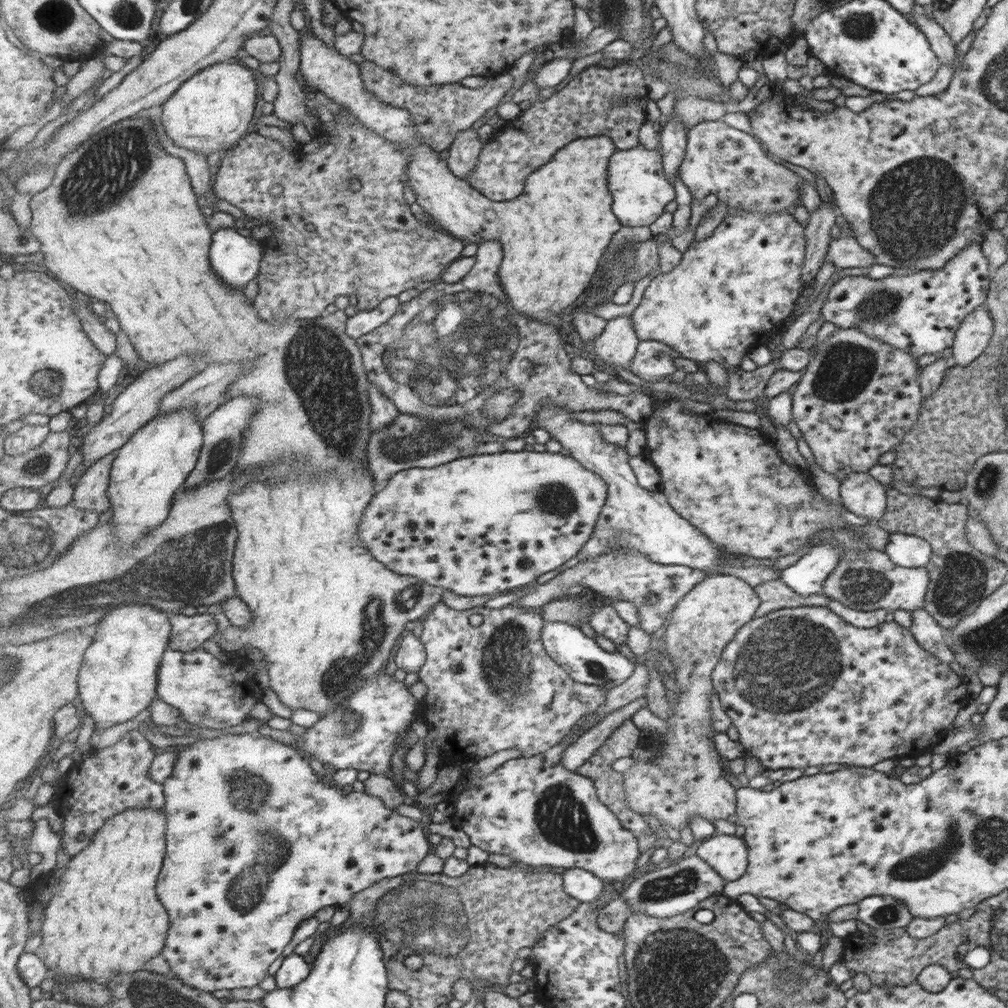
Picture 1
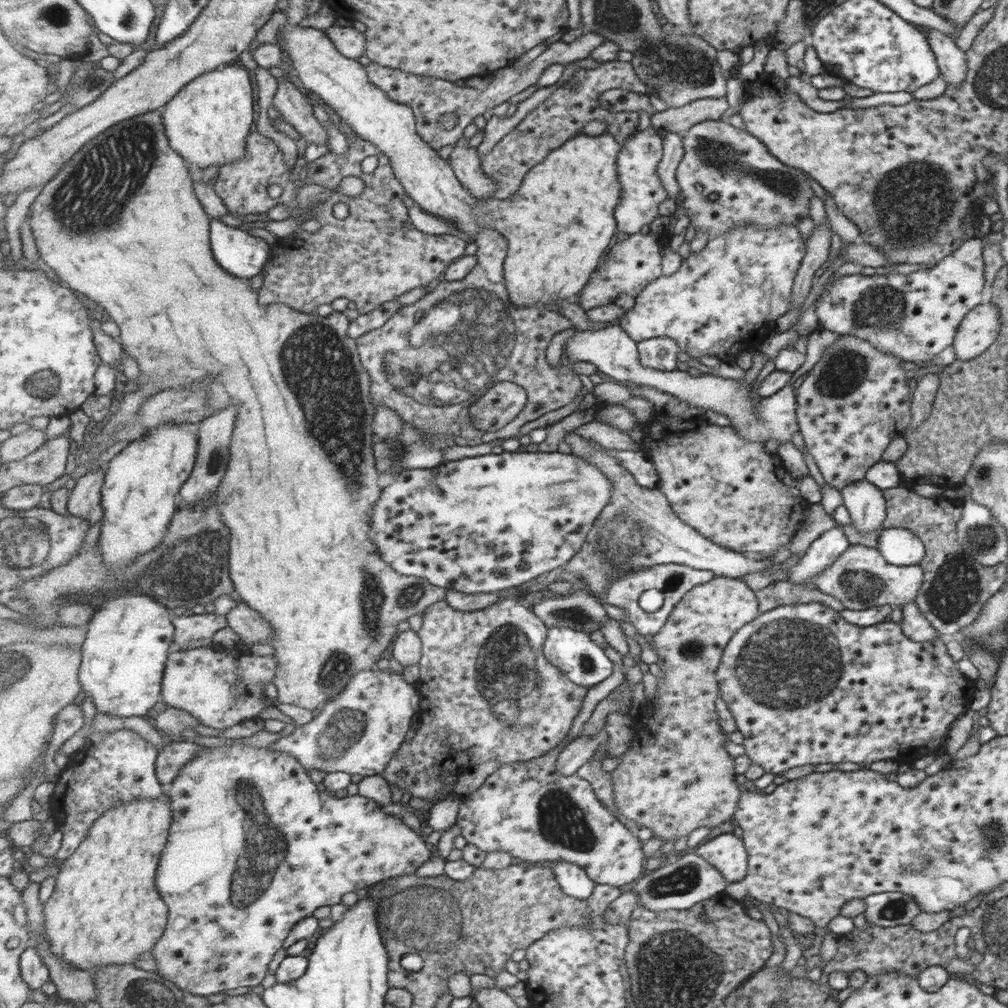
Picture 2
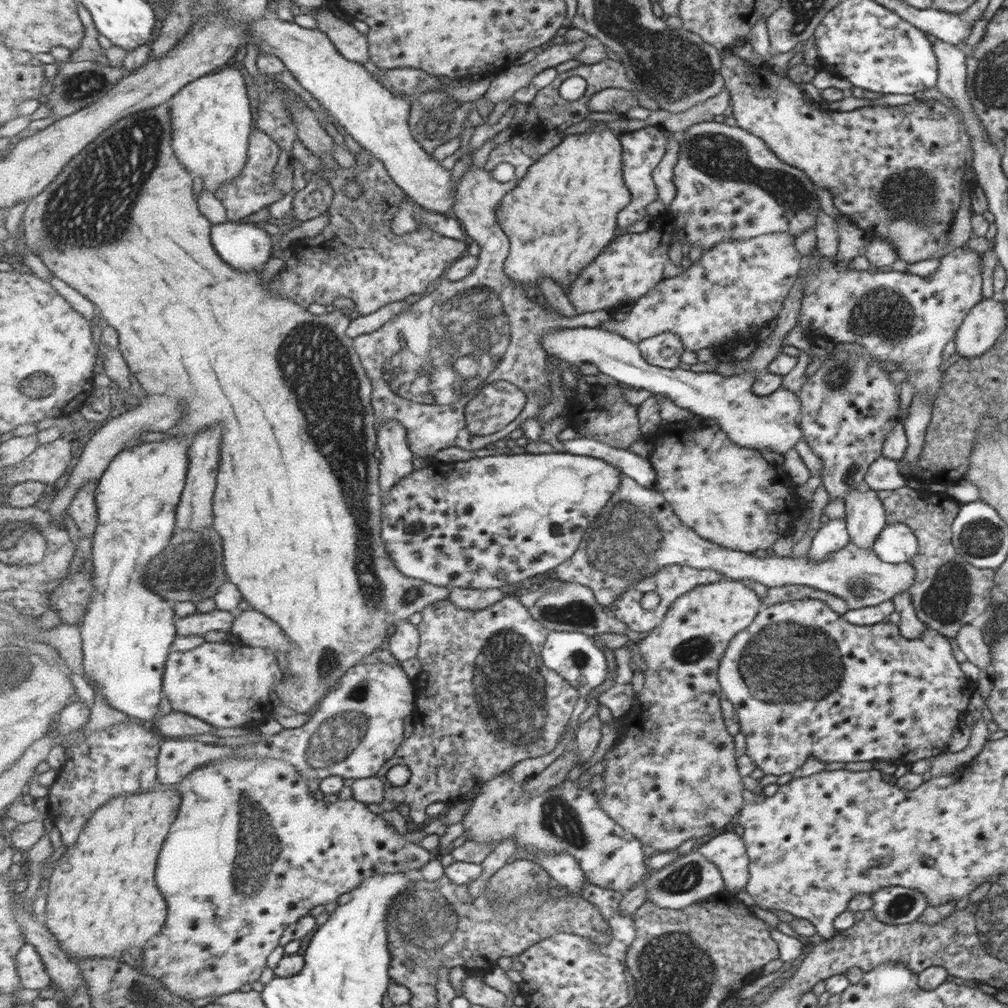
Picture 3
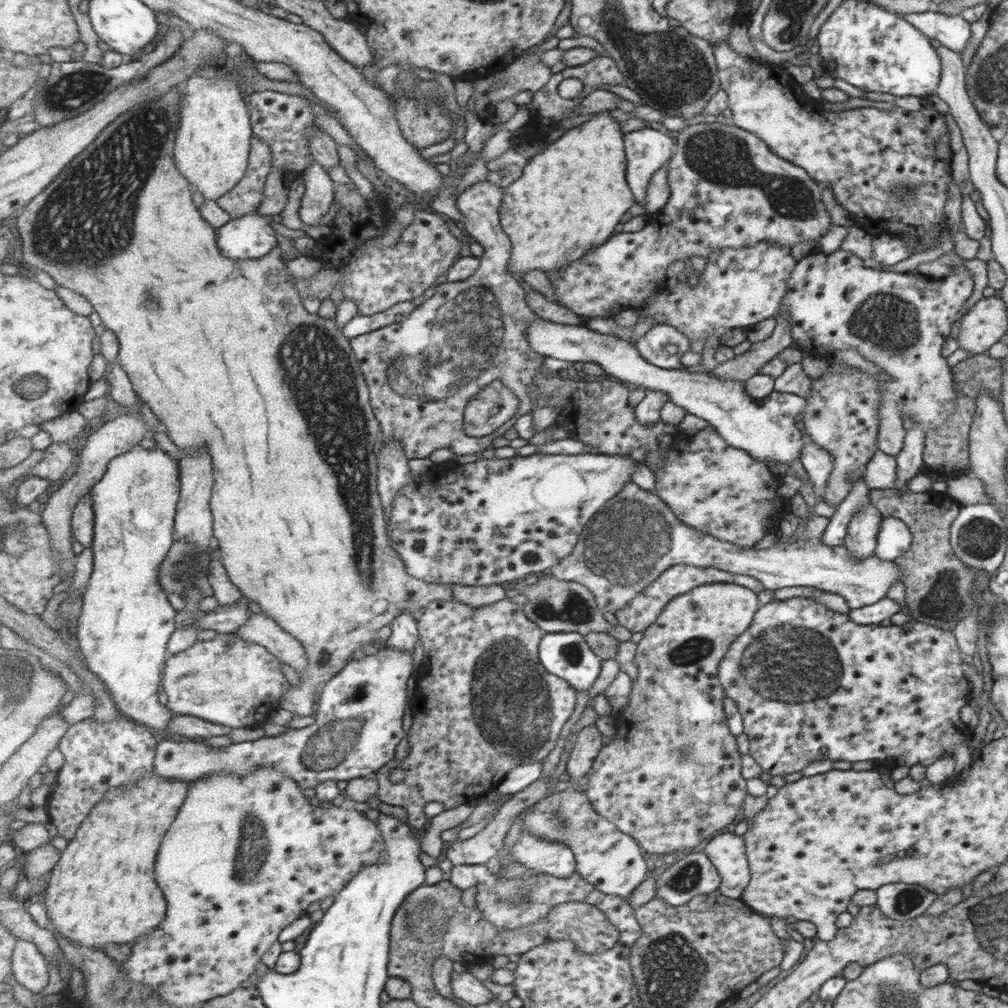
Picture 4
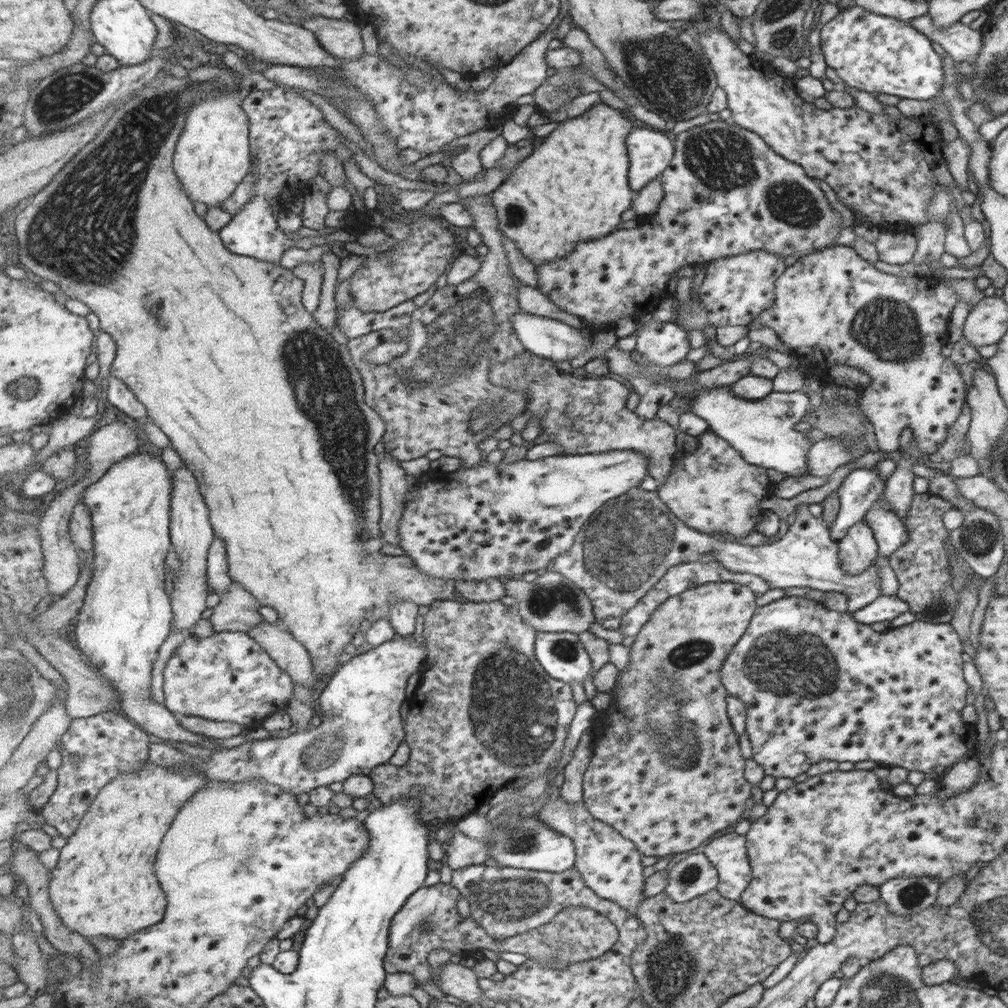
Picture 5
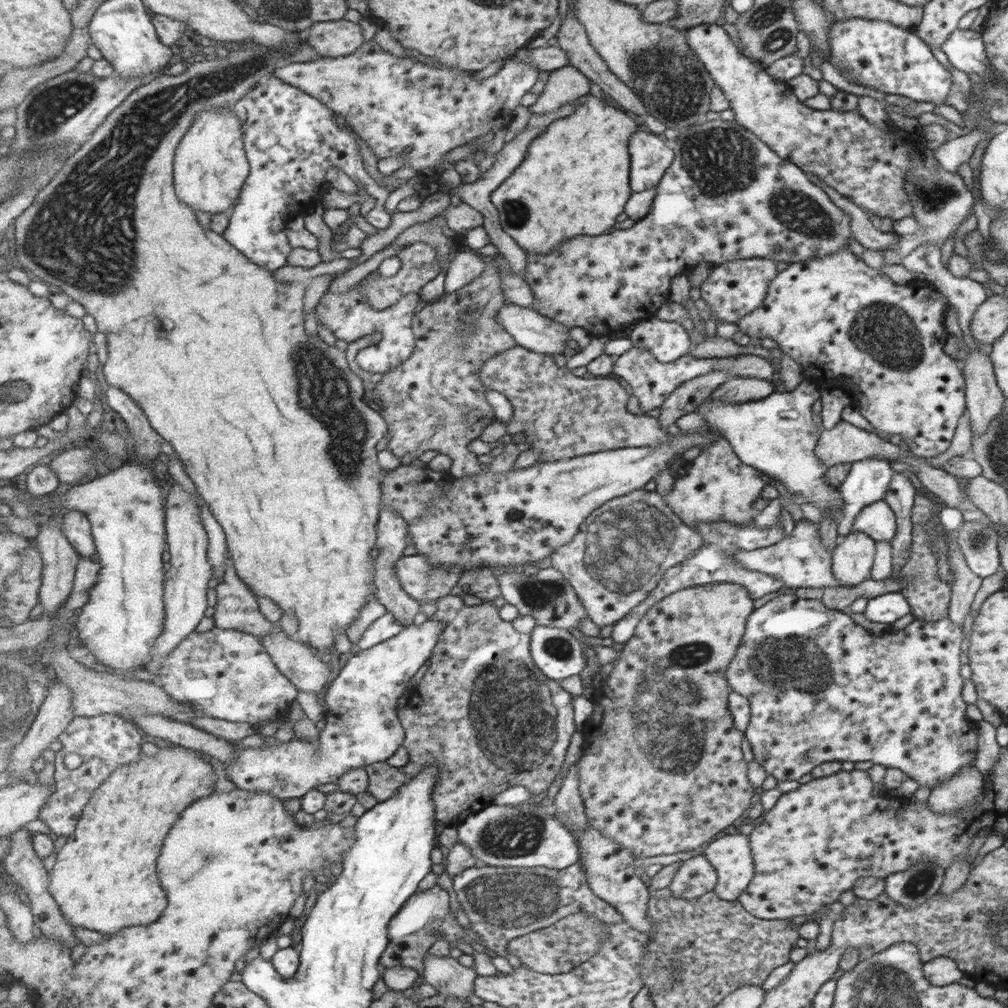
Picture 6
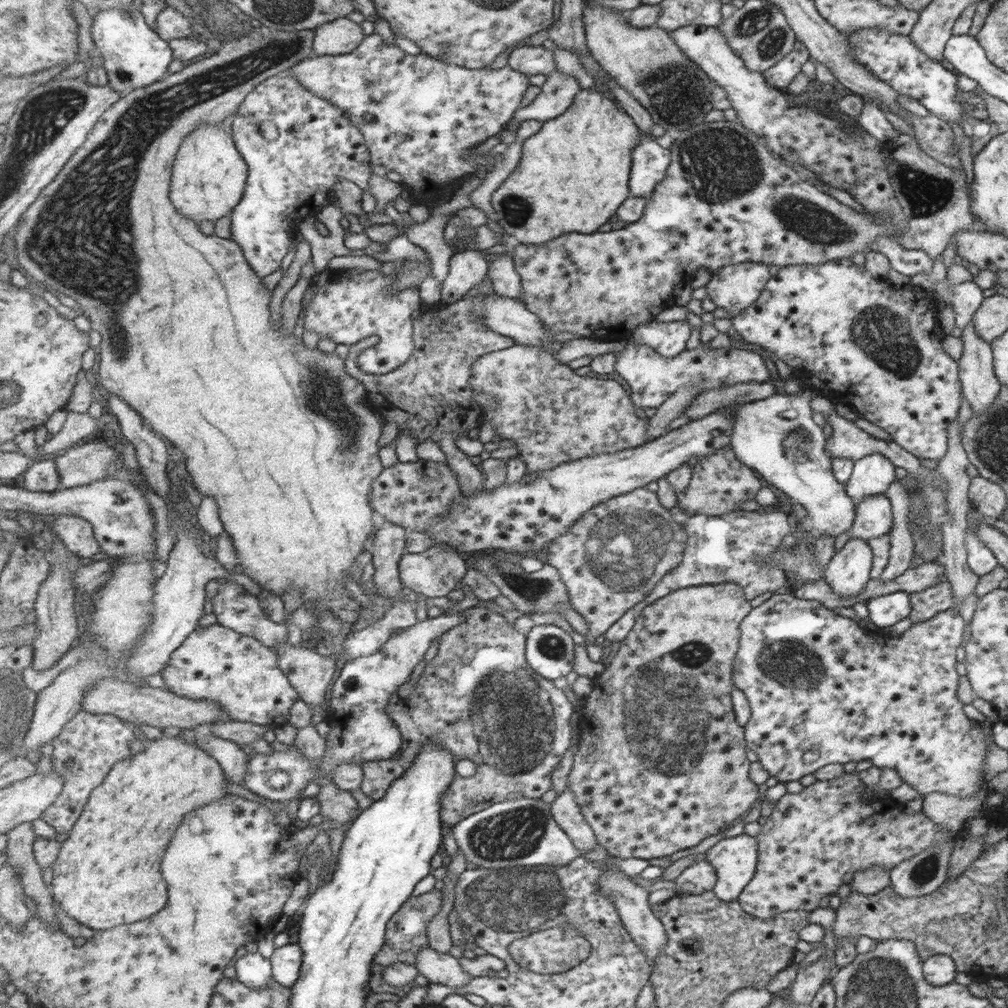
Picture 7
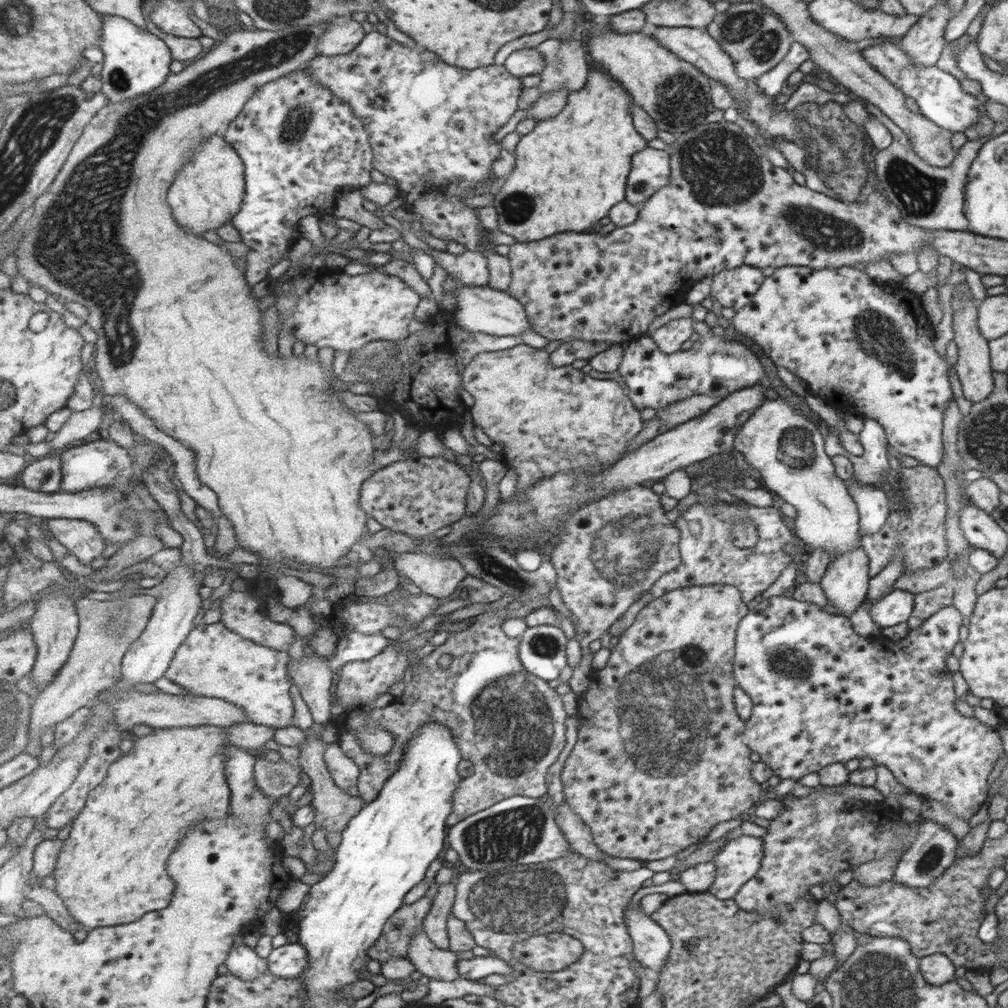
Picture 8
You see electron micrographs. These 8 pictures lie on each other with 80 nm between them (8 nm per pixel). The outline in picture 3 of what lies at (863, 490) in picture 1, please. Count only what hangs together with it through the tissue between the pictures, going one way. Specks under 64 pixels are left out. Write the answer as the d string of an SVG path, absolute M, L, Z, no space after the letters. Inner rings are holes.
M851 490L845 493L844 516L848 542L857 548L870 548L887 522L887 514L876 492Z

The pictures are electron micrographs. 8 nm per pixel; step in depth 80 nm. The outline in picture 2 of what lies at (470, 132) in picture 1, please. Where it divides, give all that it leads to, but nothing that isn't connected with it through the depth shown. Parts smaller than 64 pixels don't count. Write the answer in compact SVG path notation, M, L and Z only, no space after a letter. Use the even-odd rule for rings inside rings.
M462 137L449 158L457 178L473 196L476 198L496 196L498 182L485 174L480 159L480 148L471 148L469 138L463 139Z

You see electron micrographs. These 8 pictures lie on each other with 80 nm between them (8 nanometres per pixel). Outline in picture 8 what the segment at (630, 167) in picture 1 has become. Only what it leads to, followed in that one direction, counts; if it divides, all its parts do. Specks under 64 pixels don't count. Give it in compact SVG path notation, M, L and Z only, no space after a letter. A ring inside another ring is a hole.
M646 146L632 157L625 200L641 208L656 190L669 184L670 178L671 158L667 149L653 150Z

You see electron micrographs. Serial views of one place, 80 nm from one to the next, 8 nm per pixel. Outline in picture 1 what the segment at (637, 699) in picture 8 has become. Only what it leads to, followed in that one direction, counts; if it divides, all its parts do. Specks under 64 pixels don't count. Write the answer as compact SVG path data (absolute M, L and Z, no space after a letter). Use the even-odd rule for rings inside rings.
M715 573L697 583L671 611L661 637L662 654L667 652L671 656L672 679L679 694L670 706L672 717L664 720L666 731L659 736L644 732L642 736L641 745L654 752L654 759L633 758L629 768L622 772L628 808L641 816L657 818L661 827L671 827L679 832L692 816L711 823L726 820L736 812L735 788L723 778L723 766L711 740L711 676L723 647L738 628L753 619L758 606L759 599L752 585L732 575Z

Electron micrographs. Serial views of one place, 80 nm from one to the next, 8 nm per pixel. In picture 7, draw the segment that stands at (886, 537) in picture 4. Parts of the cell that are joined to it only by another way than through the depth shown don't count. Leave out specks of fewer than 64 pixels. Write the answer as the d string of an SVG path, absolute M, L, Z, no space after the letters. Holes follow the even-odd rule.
M882 494L865 496L856 506L856 522L846 534L834 540L834 548L841 548L850 538L872 539L885 535L892 526L889 500Z

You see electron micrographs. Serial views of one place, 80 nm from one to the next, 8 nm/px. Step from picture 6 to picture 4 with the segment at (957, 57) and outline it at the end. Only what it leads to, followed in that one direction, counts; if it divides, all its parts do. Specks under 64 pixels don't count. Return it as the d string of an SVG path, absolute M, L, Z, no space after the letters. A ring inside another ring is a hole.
M932 9L918 14L901 15L905 21L920 29L931 40L937 40L945 48L953 52L963 52L967 46L971 30L969 22L960 15L945 17Z

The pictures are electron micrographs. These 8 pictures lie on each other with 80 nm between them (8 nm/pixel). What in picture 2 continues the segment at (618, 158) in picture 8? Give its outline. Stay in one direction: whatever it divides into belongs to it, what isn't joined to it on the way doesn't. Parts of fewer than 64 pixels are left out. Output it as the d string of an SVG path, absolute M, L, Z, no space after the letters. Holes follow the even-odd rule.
M287 23L279 28L277 43L284 56L285 52L290 56L302 84L332 107L351 130L357 132L363 140L376 144L377 148L391 159L396 177L404 185L415 205L421 206L428 213L454 222L459 230L475 238L483 228L498 230L509 240L509 256L504 262L504 271L508 291L515 304L531 308L543 302L542 307L556 309L561 299L571 300L580 294L596 271L599 256L609 246L615 234L613 208L619 202L621 194L616 157L620 153L621 145L614 137L607 132L597 136L577 135L560 146L561 148L551 152L543 163L530 170L530 177L525 178L523 182L525 186L522 185L515 196L508 199L476 198L457 178L449 160L443 160L437 150L420 135L412 106L394 101L382 88L373 84L363 64L358 59L343 56L325 31L291 26Z

